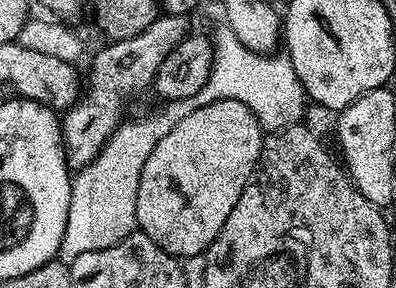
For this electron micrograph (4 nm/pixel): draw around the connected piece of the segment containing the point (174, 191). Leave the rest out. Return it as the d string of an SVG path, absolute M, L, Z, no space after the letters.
M216 100L184 116L184 120L152 148L152 156L148 156L144 172L140 172L140 188L136 192L137 229L179 260L205 255L258 166L263 137L262 125L240 100Z

